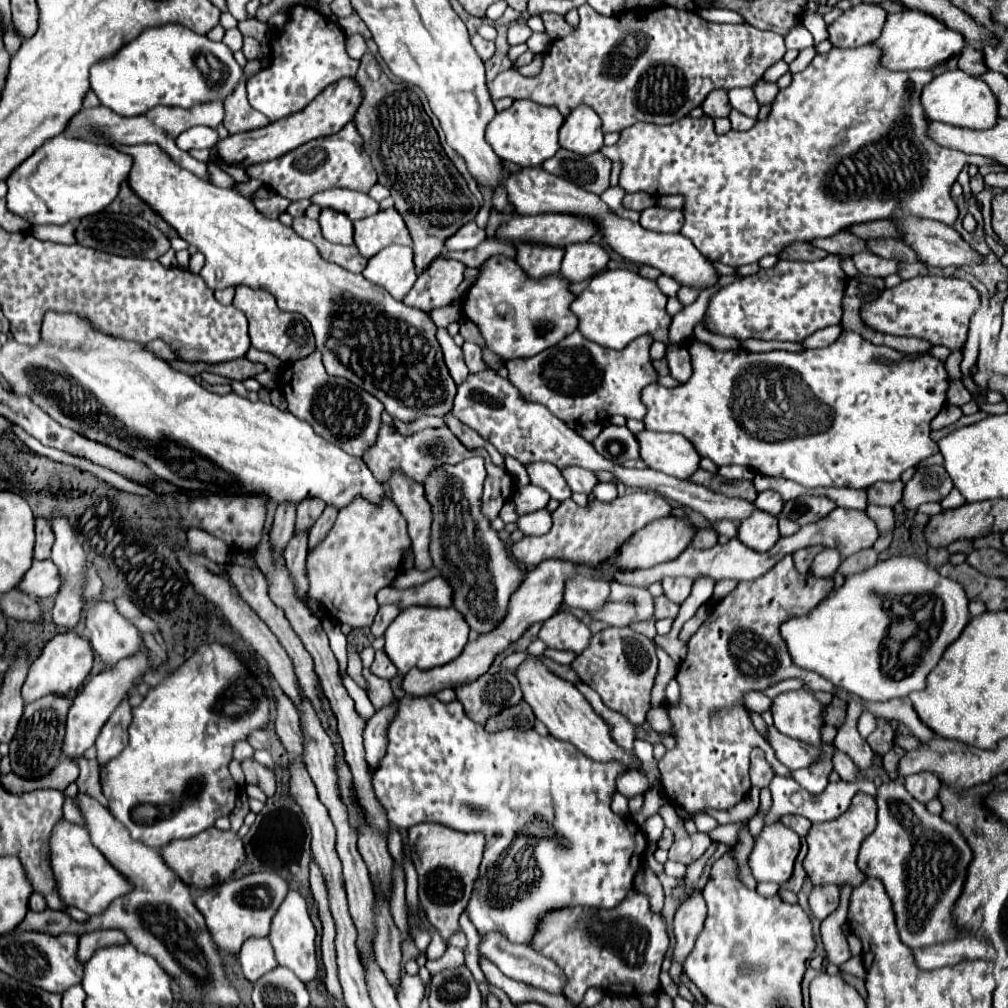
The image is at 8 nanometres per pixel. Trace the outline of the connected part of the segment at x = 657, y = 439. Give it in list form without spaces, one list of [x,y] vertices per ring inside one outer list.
[[[642,430],[636,438],[640,446],[640,460],[648,468],[676,478],[688,478],[698,470],[700,456],[684,436]]]

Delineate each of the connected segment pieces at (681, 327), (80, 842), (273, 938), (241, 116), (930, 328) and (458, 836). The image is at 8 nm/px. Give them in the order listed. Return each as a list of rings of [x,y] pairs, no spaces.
[[[722,275],[716,285],[702,290],[693,304],[685,306],[679,313],[674,315],[669,328],[670,342],[681,343],[692,336],[693,328],[698,322],[702,321],[712,295],[729,283],[735,282],[738,278],[742,277],[738,275]]]
[[[60,820],[50,836],[50,852],[56,890],[66,906],[74,906],[92,916],[106,910],[114,898],[130,890],[130,882],[126,882],[126,878],[122,878],[122,874],[110,866],[110,862],[102,856],[102,852],[98,852],[98,848],[90,842],[86,828],[80,824]]]
[[[288,890],[286,898],[282,900],[282,906],[276,910],[272,918],[272,930],[270,930],[270,942],[276,952],[276,960],[280,966],[290,968],[304,984],[314,980],[318,974],[318,962],[316,962],[316,928],[308,914],[306,900],[296,892]]]
[[[242,74],[240,84],[234,88],[234,94],[230,94],[230,98],[226,98],[226,102],[224,102],[226,104],[224,126],[226,126],[230,136],[244,132],[244,130],[254,130],[258,126],[266,126],[270,122],[262,112],[254,110],[248,104],[246,82],[248,82],[248,78]]]
[[[918,276],[904,280],[896,288],[888,288],[870,306],[860,310],[862,322],[870,328],[896,336],[916,336],[932,344],[948,348],[962,348],[968,336],[968,324],[972,314],[980,308],[978,292],[964,280],[942,278],[942,276]]]
[[[420,824],[410,828],[410,838],[416,842],[412,852],[412,862],[418,872],[418,898],[430,920],[430,924],[438,930],[444,942],[454,936],[458,926],[458,916],[466,910],[466,904],[472,896],[474,882],[478,880],[480,862],[484,854],[484,834],[462,834],[458,830],[450,830],[442,824]]]

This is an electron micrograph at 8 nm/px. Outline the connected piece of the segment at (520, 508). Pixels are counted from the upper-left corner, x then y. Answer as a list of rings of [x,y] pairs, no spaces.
[[[528,484],[528,486],[522,486],[518,488],[516,496],[512,498],[514,504],[516,504],[516,512],[518,516],[522,514],[530,514],[530,512],[536,512],[540,508],[546,508],[550,496],[546,494],[546,490],[534,486],[534,484]]]

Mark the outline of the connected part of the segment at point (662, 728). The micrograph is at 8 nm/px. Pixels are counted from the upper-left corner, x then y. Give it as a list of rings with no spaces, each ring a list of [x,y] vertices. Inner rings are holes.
[[[650,706],[646,712],[646,722],[654,732],[668,732],[670,730],[670,718],[664,708],[660,706]]]

